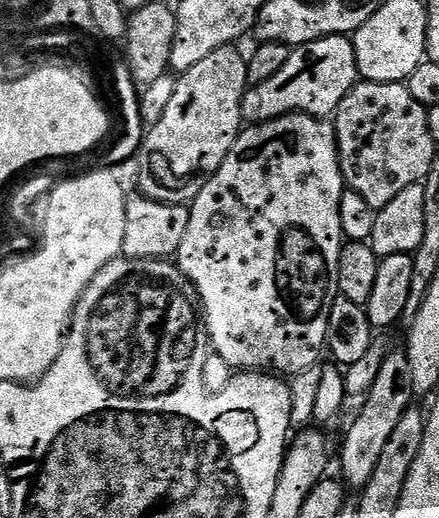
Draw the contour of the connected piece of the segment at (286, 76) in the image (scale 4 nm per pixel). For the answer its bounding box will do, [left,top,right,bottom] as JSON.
[241,35,359,125]

